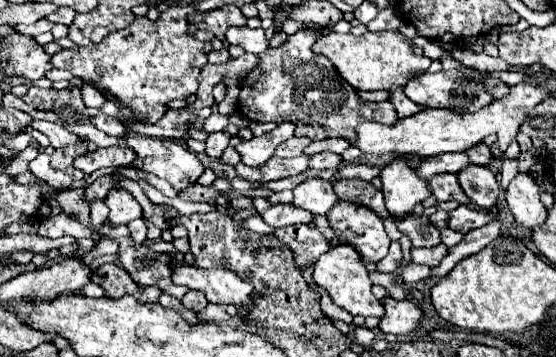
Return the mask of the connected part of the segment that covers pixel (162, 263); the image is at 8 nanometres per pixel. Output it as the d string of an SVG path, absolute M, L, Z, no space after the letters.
M106 220L106 224L98 232L114 238L120 244L118 262L138 286L158 286L162 292L174 298L182 298L182 294L188 290L184 286L172 284L172 264L168 264L168 254L154 252L144 244L134 244L126 224L112 228Z

